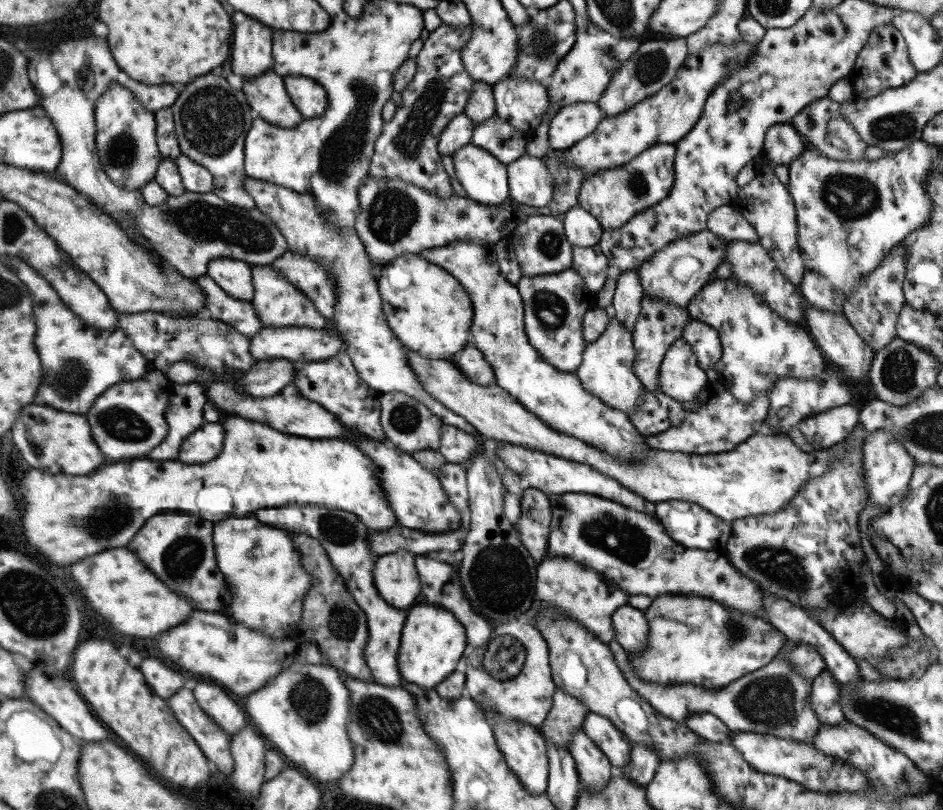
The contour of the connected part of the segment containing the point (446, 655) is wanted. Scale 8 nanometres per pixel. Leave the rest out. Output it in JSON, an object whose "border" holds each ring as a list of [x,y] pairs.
{"border":[[[411,606],[406,610],[399,646],[396,654],[398,671],[403,680],[420,686],[423,690],[433,689],[449,676],[457,660],[465,650],[466,637],[463,625],[437,606]]]}

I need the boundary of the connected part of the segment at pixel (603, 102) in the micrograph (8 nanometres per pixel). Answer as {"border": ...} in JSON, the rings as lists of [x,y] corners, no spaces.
{"border":[[[684,37],[639,41],[637,50],[613,72],[609,84],[602,90],[601,96],[596,100],[596,105],[605,116],[615,116],[635,106],[644,98],[655,94],[660,88],[669,84],[687,55]]]}

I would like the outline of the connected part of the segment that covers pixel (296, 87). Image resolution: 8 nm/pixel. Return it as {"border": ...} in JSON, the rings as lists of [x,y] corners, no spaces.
{"border":[[[291,74],[282,77],[282,81],[290,101],[304,119],[315,118],[325,110],[325,89],[313,79]]]}

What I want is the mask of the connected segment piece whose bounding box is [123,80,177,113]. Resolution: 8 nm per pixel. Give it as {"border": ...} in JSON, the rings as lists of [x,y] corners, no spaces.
{"border":[[[125,80],[123,86],[135,96],[135,100],[142,108],[152,113],[170,107],[177,98],[177,90],[171,84],[145,86],[145,84],[139,84],[135,80]]]}

